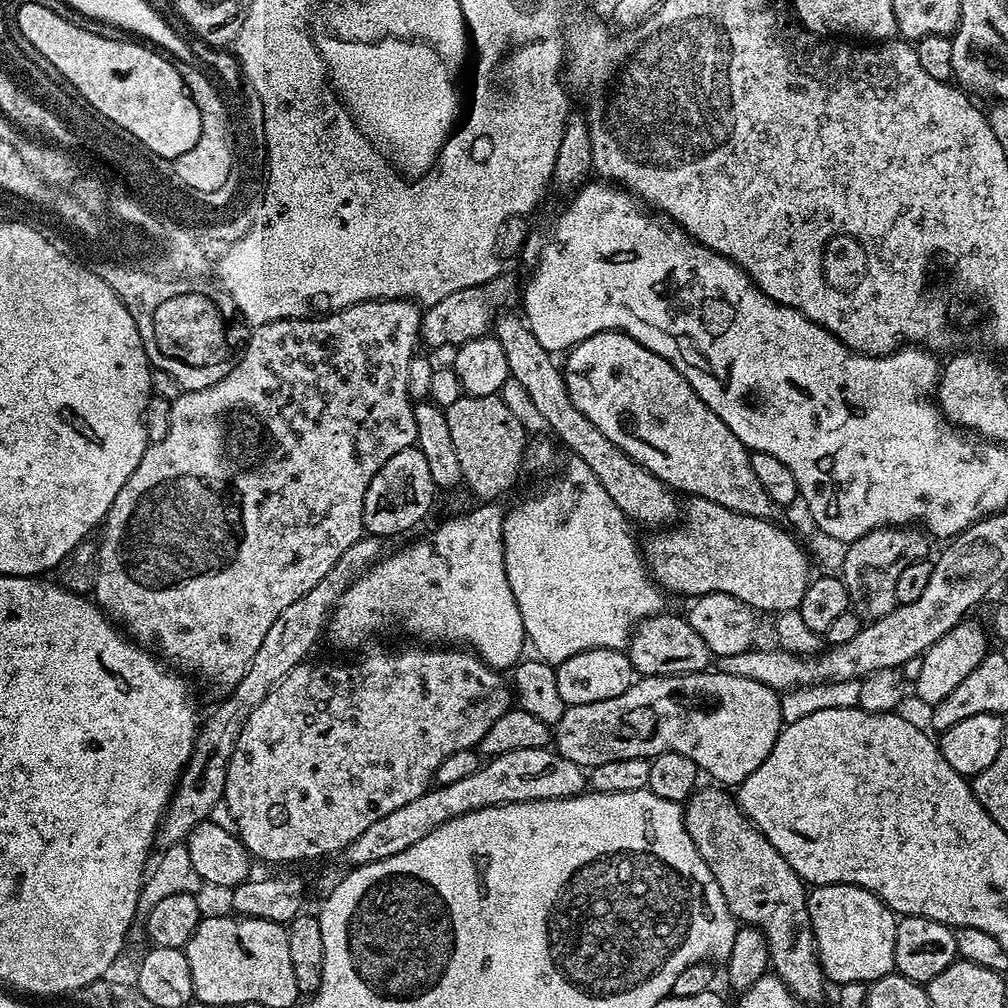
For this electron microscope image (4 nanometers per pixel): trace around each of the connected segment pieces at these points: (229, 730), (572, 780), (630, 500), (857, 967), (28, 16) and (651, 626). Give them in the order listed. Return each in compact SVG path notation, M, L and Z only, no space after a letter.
M371 534L361 536L358 542L354 542L354 546L350 546L350 550L346 550L346 554L342 554L342 558L338 558L330 574L326 574L326 578L322 578L322 582L318 582L314 590L306 590L306 594L302 594L298 602L286 606L286 610L278 614L274 626L270 626L266 638L262 638L262 646L258 646L258 654L250 658L250 666L246 674L242 674L235 688L225 695L228 697L205 720L203 717L196 733L194 750L182 770L175 790L172 791L172 801L168 804L168 811L160 820L160 828L156 832L157 849L163 850L175 844L185 843L188 835L199 824L205 823L211 817L208 815L216 807L218 809L221 807L230 754L238 742L238 734L246 718L250 718L252 711L262 702L262 698L266 698L266 694L270 694L270 690L274 690L279 680L286 678L286 674L290 674L294 666L305 663L309 659L308 651L315 646L319 636L325 635L326 625L340 595L367 568L371 568L377 560L381 559L380 544L381 541Z
M551 747L510 750L506 754L485 759L474 774L469 774L458 782L450 782L450 786L429 787L427 792L414 798L414 802L406 802L406 806L374 822L362 835L354 838L350 846L344 848L343 863L352 868L360 868L364 864L385 860L394 854L402 854L402 850L410 850L414 842L422 842L422 838L438 830L438 826L454 818L462 818L462 814L470 814L474 810L497 808L503 804L561 800L581 795L585 788L585 769L570 762L570 758L562 758L562 754Z
M503 312L493 319L493 335L504 349L511 379L520 382L526 394L530 394L530 400L538 406L538 414L542 414L547 431L552 431L569 448L572 456L582 458L582 462L594 470L594 478L602 482L606 494L614 498L614 506L618 506L633 525L645 524L648 530L664 530L675 525L682 516L682 504L676 501L677 493L650 474L650 470L631 460L621 448L614 446L614 442L610 442L610 438L606 438L606 434L602 434L602 430L598 430L598 426L588 420L574 402L570 402L563 371L555 364L553 353L538 342L521 315Z
M822 884L808 892L808 909L825 981L832 983L833 980L836 986L846 983L867 985L873 980L880 980L883 976L893 975L896 967L894 938L898 916L880 901L879 896L853 884Z
M24 2L14 13L14 28L17 33L20 31L24 35L23 43L94 111L108 112L112 120L120 120L119 124L132 128L140 142L144 142L150 150L154 150L154 153L170 161L186 154L198 142L200 134L198 106L192 101L187 86L183 84L178 70L167 55L161 54L155 47L144 42L133 42L128 38L111 40L108 36L99 36L88 28L79 28L76 20L58 18L54 10L46 10L45 6L34 5L31 2Z
M661 614L644 621L632 633L626 649L633 668L641 677L645 676L685 676L691 672L705 671L713 663L710 646L702 642L698 630L690 626L683 615Z

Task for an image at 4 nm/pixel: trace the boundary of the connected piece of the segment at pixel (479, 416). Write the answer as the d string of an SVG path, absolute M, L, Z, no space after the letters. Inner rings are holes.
M462 394L446 409L446 422L450 422L450 438L462 465L464 484L480 502L496 502L516 484L520 467L526 460L524 436L526 429L501 400L499 395L476 397Z

